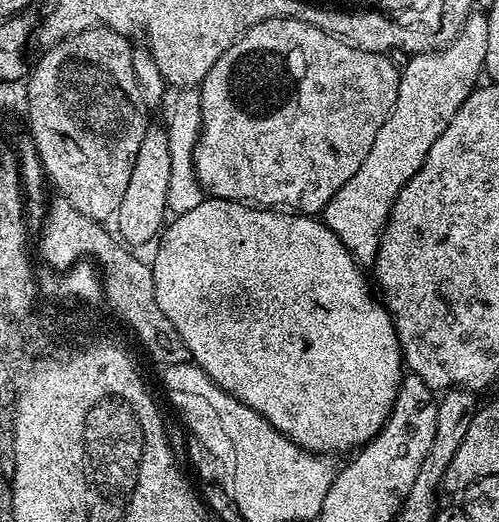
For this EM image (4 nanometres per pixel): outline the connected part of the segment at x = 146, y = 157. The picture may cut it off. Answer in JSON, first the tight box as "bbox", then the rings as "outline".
{"bbox":[116,127,172,245],"outline":[[[147,127],[144,142],[140,142],[140,150],[136,154],[136,166],[132,170],[132,178],[128,178],[128,190],[124,190],[124,202],[120,202],[116,213],[117,235],[127,245],[146,244],[150,239],[153,241],[163,231],[168,220],[166,199],[171,171],[172,154],[168,152],[168,134],[165,127]]]}

